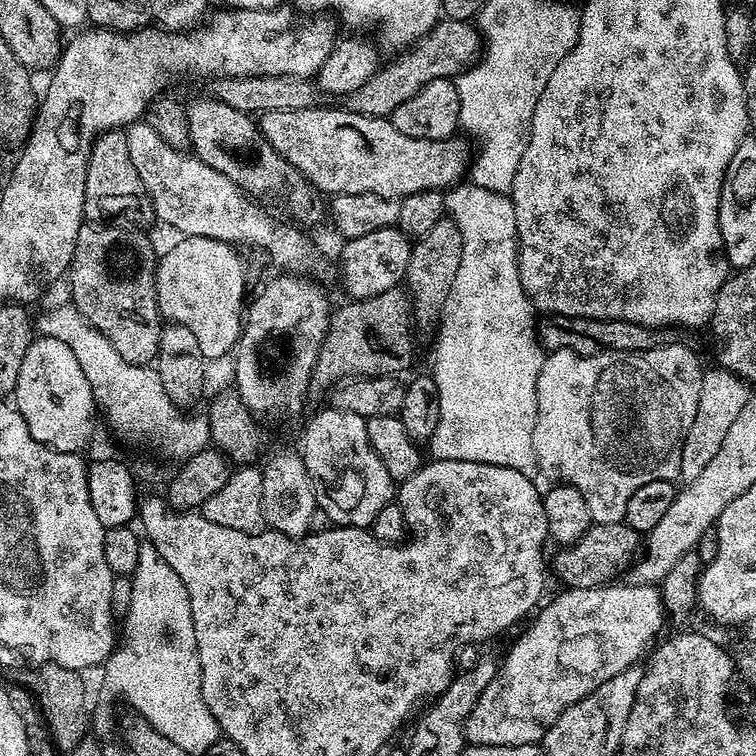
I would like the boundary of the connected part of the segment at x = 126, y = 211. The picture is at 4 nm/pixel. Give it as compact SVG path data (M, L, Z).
M101 132L92 143L86 166L84 183L84 215L88 218L116 218L121 216L128 226L148 226L153 223L154 213L142 180L130 162L130 152L126 150L124 132Z

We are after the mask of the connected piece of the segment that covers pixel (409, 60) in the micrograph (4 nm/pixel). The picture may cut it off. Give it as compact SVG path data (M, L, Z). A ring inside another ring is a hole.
M441 19L421 40L403 49L392 61L377 68L375 74L365 84L358 86L347 97L347 107L363 116L391 117L392 112L406 98L414 98L426 82L455 78L472 67L481 55L482 37L475 27L466 20Z

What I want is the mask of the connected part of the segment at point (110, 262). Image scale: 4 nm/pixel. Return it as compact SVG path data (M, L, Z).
M86 222L78 230L78 242L74 246L72 265L68 267L66 281L72 291L70 303L72 307L98 330L131 364L147 365L155 361L158 350L158 338L162 327L160 311L156 309L156 266L158 252L152 249L148 241L147 231L133 230L128 226L115 228L112 222Z

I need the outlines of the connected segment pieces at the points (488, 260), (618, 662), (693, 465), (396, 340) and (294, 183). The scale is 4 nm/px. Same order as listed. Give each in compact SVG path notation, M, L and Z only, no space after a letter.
M461 182L454 188L444 192L444 211L458 226L458 234L462 234L462 262L458 262L458 274L454 274L454 282L450 286L450 294L442 305L442 315L438 320L440 333L436 336L436 357L432 360L430 375L438 386L438 426L434 426L432 439L427 441L426 448L432 451L432 460L457 460L458 462L482 462L494 466L506 466L510 470L518 470L522 474L535 477L538 469L534 454L534 418L536 417L536 386L538 370L542 370L542 362L546 355L540 347L538 339L538 320L532 317L534 305L532 299L522 290L522 282L518 274L518 245L516 243L516 219L514 206L507 195L494 190L486 190L471 182Z
M613 582L599 588L564 588L548 605L545 603L535 613L536 621L513 642L504 661L499 661L490 686L482 690L482 698L478 698L470 718L465 722L464 738L469 745L481 744L487 748L539 745L546 730L550 730L553 722L567 708L586 698L586 694L602 686L602 682L633 667L636 659L653 647L654 641L661 635L660 627L666 624L664 600L659 587L654 584L620 583Z
M719 366L705 371L700 378L700 389L698 390L698 414L694 414L694 426L686 434L682 442L682 466L680 467L679 479L687 482L698 478L702 474L702 469L714 459L714 454L718 454L723 440L726 438L726 430L730 430L734 418L746 406L750 395L749 381L744 380L734 373L726 371Z
M397 286L365 300L347 302L328 317L328 333L320 346L320 353L312 371L311 391L327 393L333 384L354 376L383 376L401 374L412 364L412 301L403 287Z
M196 100L187 105L188 113L188 143L191 151L199 160L206 162L210 170L218 170L218 174L226 174L230 182L234 182L241 192L252 198L268 196L272 188L288 188L284 200L288 203L288 212L297 225L316 224L320 219L325 219L326 208L320 205L321 197L317 189L308 183L290 162L286 162L270 147L260 135L257 123L247 112L234 110L226 106L221 100Z

